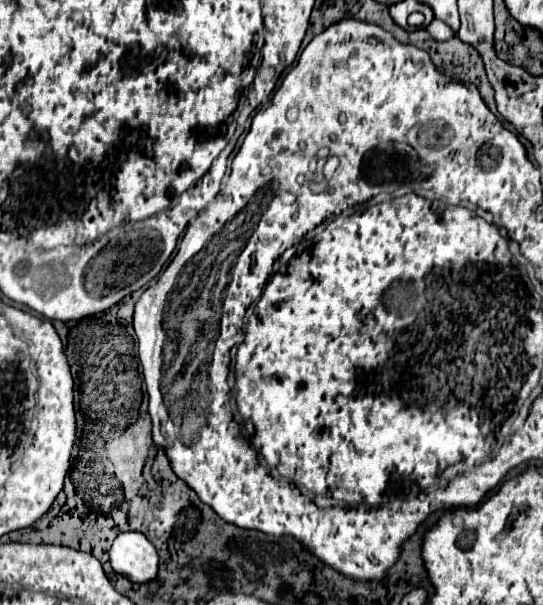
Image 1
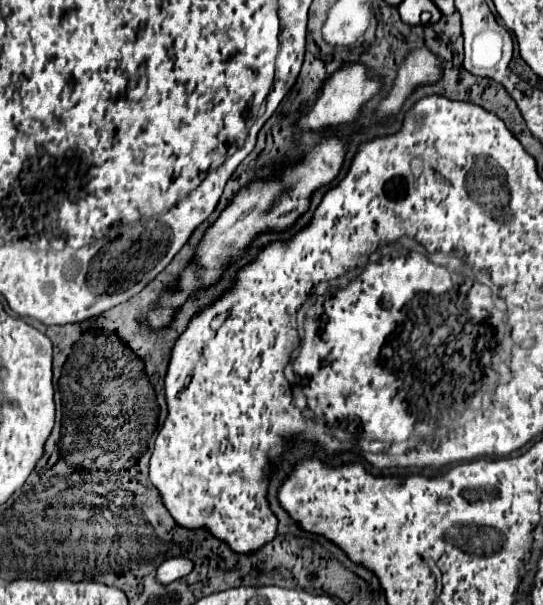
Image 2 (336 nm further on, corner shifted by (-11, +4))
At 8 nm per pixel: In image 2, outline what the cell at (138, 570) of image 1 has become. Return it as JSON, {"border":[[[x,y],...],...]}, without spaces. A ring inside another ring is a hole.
{"border":[[[172,557],[172,559],[166,559],[158,567],[156,579],[158,579],[158,583],[168,585],[168,583],[172,583],[176,579],[182,579],[190,571],[192,571],[192,561],[190,559],[186,559],[186,557]]]}

